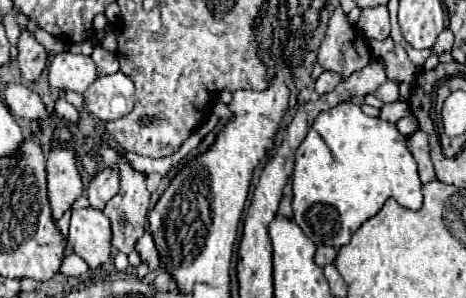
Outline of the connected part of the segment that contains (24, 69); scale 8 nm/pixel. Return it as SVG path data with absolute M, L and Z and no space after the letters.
M21 31L19 37L19 55L17 55L17 63L19 63L19 71L21 77L27 81L35 81L39 79L39 75L43 73L45 65L47 65L47 51L43 45L39 45L35 41L35 37L27 31Z

